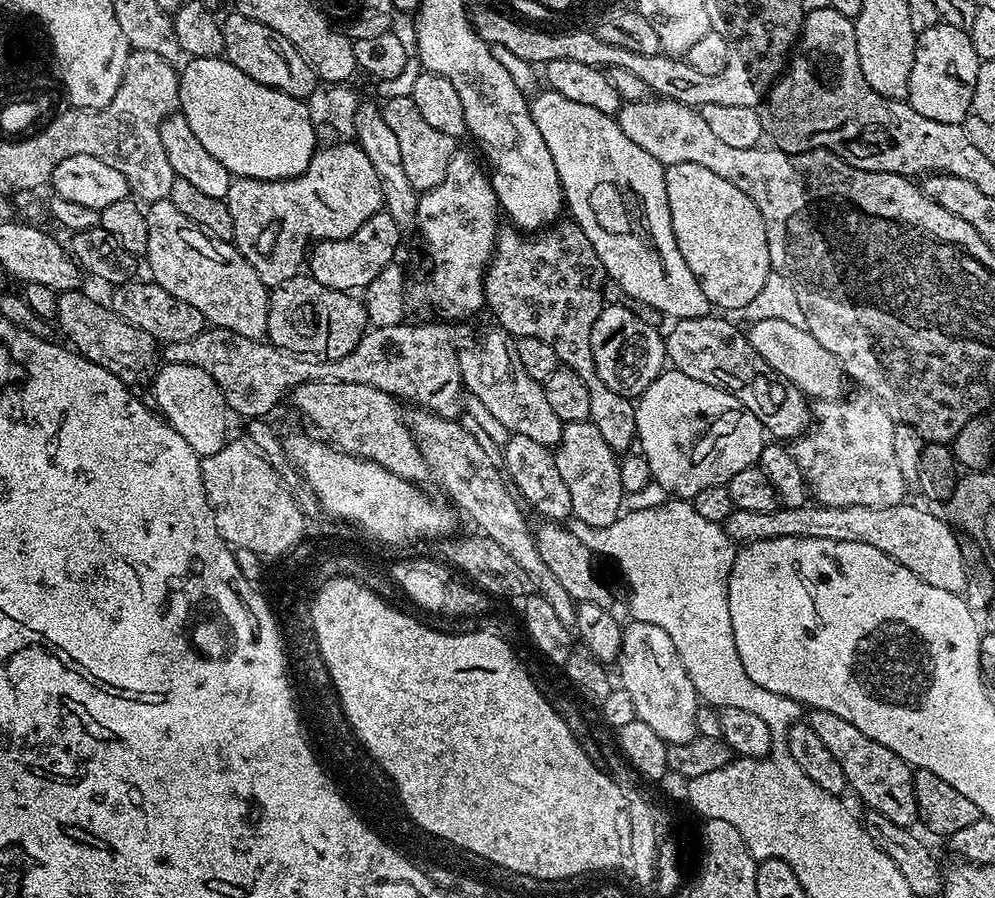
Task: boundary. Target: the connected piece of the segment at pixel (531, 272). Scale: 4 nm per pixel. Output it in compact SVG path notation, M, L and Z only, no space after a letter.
M564 219L535 234L525 234L512 226L497 231L496 248L484 274L486 308L509 336L542 338L542 342L554 346L561 365L574 370L586 382L586 390L590 390L588 419L598 426L606 446L623 454L637 443L636 406L629 397L614 394L598 378L590 346L594 322L598 322L598 314L606 307L606 273L598 250L590 246L590 238L586 238L575 220Z

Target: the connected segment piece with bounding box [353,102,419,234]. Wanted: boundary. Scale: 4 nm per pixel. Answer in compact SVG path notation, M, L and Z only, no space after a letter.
M368 102L361 103L355 112L353 133L357 143L370 159L374 172L378 174L379 185L382 186L385 211L389 212L394 222L398 223L401 233L412 233L417 229L417 202L419 195L409 178L406 177L405 166L402 165L402 152L399 149L398 138L394 130L387 126L383 111L376 105L370 106Z

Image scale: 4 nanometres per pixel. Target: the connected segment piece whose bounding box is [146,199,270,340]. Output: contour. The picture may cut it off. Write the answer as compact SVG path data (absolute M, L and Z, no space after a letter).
M169 199L154 200L147 205L146 230L148 231L146 263L152 271L150 276L155 284L162 286L162 290L170 290L174 298L182 298L182 302L194 306L194 310L199 310L211 327L225 328L251 340L263 340L267 337L266 318L270 290L262 282L262 278L258 278L254 266L250 266L250 262L242 258L235 243L209 236L203 228L190 222L190 218L186 218L186 214L182 214L182 210L178 210L178 206L174 206Z

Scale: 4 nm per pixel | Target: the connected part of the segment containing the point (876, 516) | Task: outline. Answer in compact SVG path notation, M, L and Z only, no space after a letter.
M806 502L797 508L777 507L774 512L754 514L737 508L726 521L728 537L734 542L755 542L797 536L798 538L830 538L834 542L866 542L882 554L890 554L894 562L906 566L922 582L938 586L938 590L963 593L967 586L968 566L960 550L961 537L943 515L935 516L916 504L905 502L894 506L826 506Z

